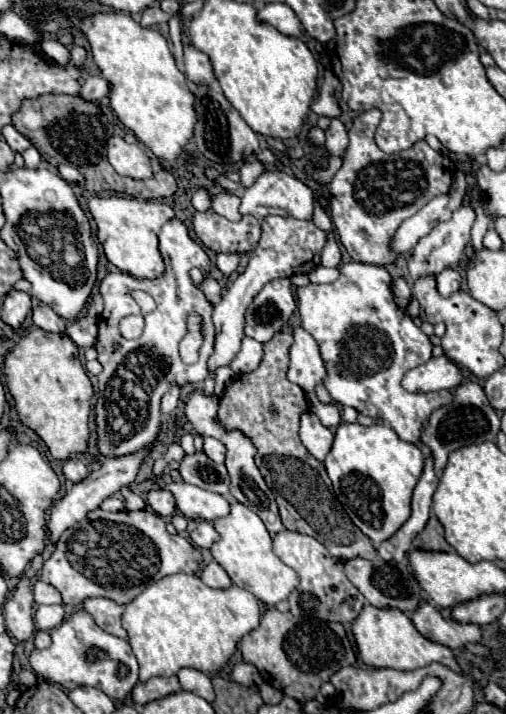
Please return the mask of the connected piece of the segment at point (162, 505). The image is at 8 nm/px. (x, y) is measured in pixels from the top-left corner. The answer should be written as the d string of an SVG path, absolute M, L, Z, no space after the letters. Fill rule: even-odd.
M151 490L147 494L147 502L155 510L155 514L159 514L161 518L167 518L175 512L175 500L165 490Z

